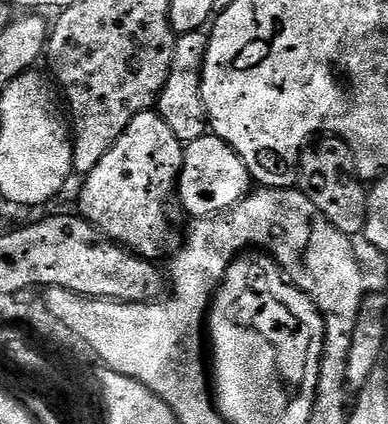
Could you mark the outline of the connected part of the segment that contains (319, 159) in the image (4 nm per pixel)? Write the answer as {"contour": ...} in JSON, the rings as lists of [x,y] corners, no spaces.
{"contour":[[[322,137],[314,142],[303,147],[302,154],[298,156],[297,186],[312,201],[312,205],[324,213],[328,222],[340,229],[340,233],[351,237],[361,236],[366,229],[368,191],[363,180],[358,178],[350,147],[337,137]]]}

